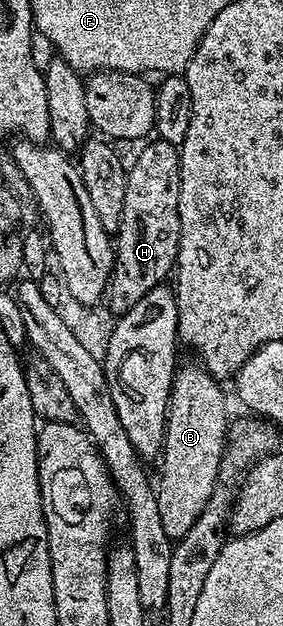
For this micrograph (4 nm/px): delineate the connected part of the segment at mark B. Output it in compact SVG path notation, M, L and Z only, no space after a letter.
M192 361L187 366L179 365L174 372L174 387L170 389L170 408L166 412L166 441L162 443L162 471L156 474L156 493L160 520L164 523L164 532L171 540L183 536L200 520L200 512L208 504L214 487L218 485L220 460L226 451L228 437L228 417L226 418L226 398L222 395L219 379L213 378L205 366Z

